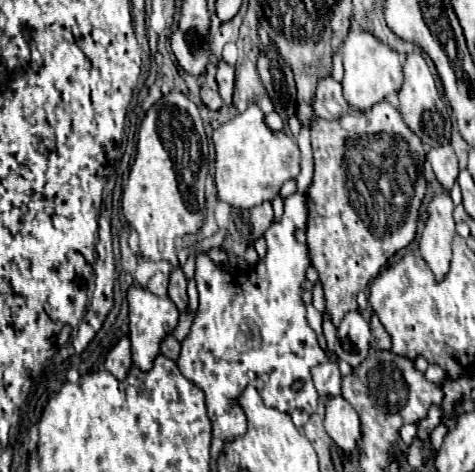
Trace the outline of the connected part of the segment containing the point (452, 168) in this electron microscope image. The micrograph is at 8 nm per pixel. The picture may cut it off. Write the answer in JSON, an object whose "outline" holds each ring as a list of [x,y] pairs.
{"outline":[[[441,145],[437,149],[431,149],[427,153],[427,161],[431,163],[433,167],[433,173],[437,177],[437,181],[449,191],[459,175],[459,169],[457,169],[457,155],[453,151],[451,145]]]}

